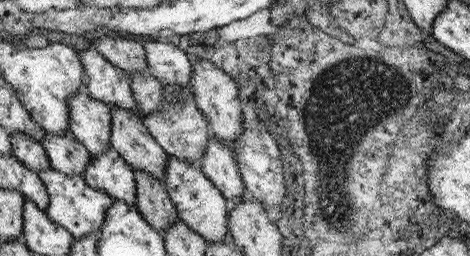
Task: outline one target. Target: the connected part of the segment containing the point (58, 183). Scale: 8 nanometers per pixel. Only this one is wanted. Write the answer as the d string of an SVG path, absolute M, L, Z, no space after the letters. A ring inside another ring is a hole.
M43 170L37 174L41 178L41 182L45 184L47 192L49 192L49 208L45 210L45 214L59 226L63 226L67 232L71 232L71 236L83 238L83 236L93 236L93 232L101 232L101 228L105 226L105 218L107 212L111 208L113 198L105 196L99 190L93 190L85 184L83 176L77 174L59 174L55 170Z

